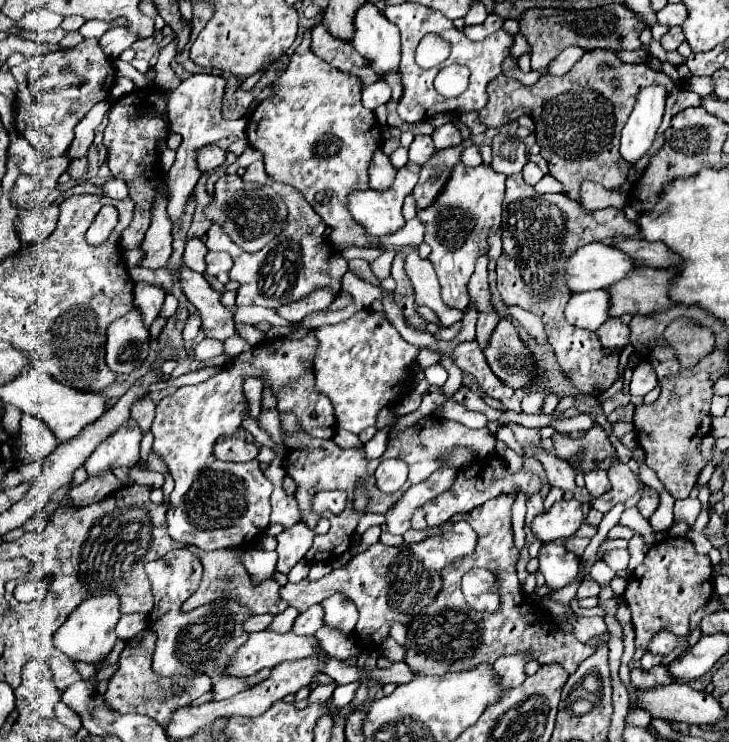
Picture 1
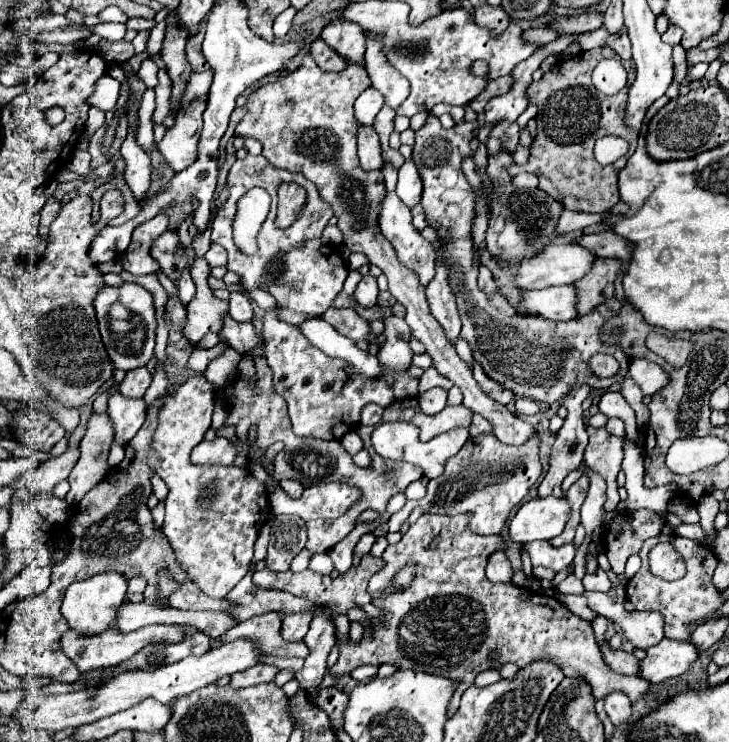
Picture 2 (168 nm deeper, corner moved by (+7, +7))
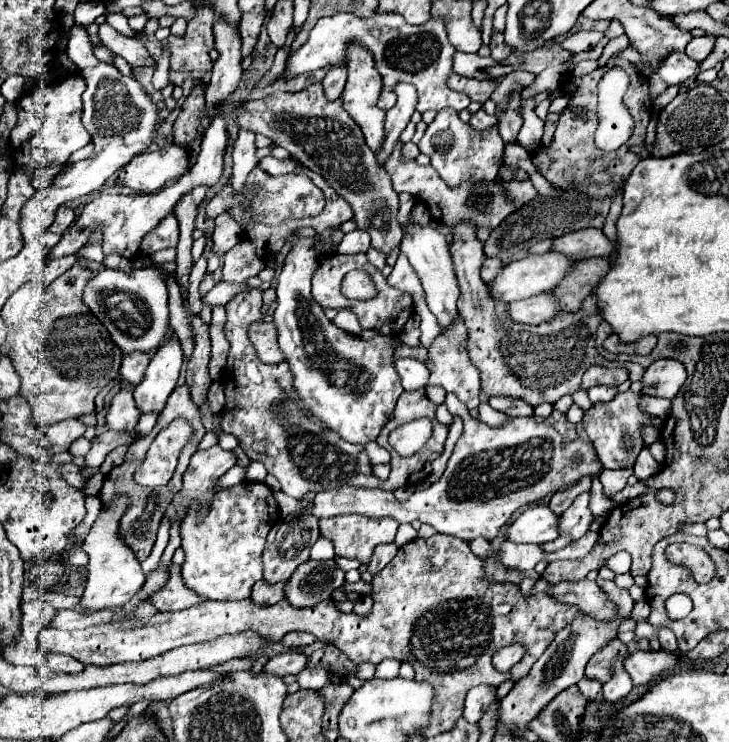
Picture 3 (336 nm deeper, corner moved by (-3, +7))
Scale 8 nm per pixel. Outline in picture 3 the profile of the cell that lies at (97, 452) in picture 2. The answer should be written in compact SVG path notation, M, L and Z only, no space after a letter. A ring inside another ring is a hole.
M133 385L123 387L111 401L111 407L107 411L107 425L109 429L121 429L131 431L141 417L141 411L135 405L133 399Z

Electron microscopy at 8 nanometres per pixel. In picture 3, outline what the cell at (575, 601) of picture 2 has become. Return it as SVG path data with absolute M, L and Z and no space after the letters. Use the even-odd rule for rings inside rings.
M615 639L611 645L607 645L607 649L601 649L599 653L595 653L595 657L591 657L591 661L587 663L585 669L585 677L587 679L597 679L597 681L607 681L607 677L611 677L611 661L615 661L615 657L619 657L619 653L623 653L623 657L627 657L627 647Z

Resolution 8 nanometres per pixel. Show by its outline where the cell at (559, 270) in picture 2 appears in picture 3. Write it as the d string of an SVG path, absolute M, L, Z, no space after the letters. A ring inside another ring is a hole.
M543 253L543 255L529 255L525 259L507 263L493 281L487 283L489 295L497 301L503 303L513 303L519 299L527 299L527 297L535 297L539 293L547 293L551 291L557 281L563 279L563 273L567 273L567 269L571 269L573 261L567 261L567 257L563 257L561 253Z

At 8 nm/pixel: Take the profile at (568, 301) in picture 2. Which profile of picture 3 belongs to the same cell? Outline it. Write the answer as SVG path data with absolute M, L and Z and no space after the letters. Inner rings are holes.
M541 293L523 301L515 301L511 305L507 305L505 313L513 323L521 323L521 325L539 325L543 321L549 321L551 317L555 317L555 313L561 311L559 303L555 301L555 297L551 297L551 293Z

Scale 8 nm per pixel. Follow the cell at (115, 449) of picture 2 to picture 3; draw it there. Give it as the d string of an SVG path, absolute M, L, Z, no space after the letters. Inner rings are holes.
M143 413L143 415L141 415L141 419L139 419L139 423L137 423L137 431L141 433L141 437L147 435L147 433L153 429L157 417L159 417L159 413Z

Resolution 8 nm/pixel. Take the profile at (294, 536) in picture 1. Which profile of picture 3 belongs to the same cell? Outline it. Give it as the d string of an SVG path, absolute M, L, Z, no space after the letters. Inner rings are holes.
M301 515L281 523L277 537L263 549L263 581L273 585L287 581L297 565L309 559L309 549L319 539L319 519Z

